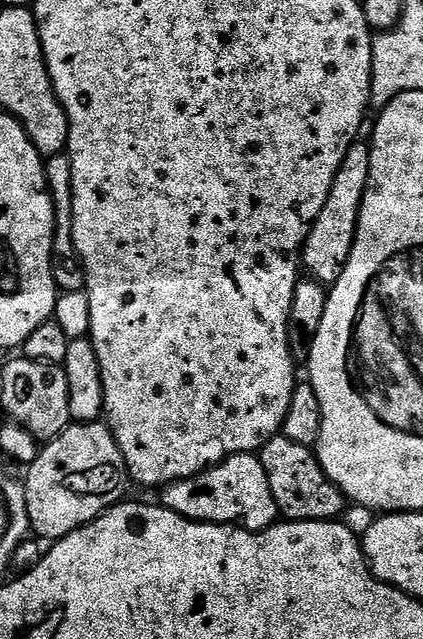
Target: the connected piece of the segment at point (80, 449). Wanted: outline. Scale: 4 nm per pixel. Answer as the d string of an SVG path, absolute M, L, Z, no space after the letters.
M105 422L74 423L65 427L56 438L49 440L39 450L38 455L25 468L26 512L30 518L31 532L39 540L57 541L68 533L80 529L85 523L91 523L96 516L104 514L109 507L123 502L128 484L126 462L120 453L120 445L116 445L114 434Z

